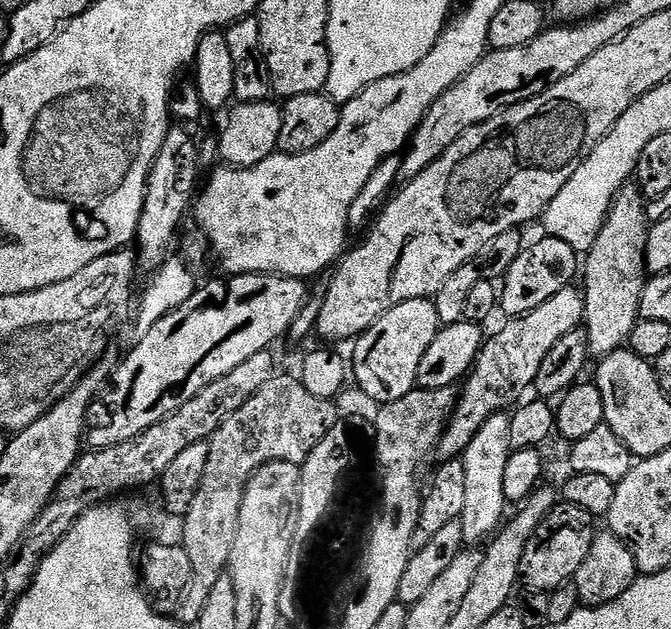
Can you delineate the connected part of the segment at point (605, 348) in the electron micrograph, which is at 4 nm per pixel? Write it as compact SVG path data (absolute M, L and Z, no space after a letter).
M625 186L616 196L608 220L582 264L588 350L593 357L603 358L612 352L621 351L641 319L642 292L646 283L644 259L649 229L648 204L644 193L639 187Z

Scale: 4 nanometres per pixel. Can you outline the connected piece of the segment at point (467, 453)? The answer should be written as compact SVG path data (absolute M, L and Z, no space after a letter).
M497 414L489 418L464 451L462 459L466 466L466 510L462 510L459 520L463 526L465 545L480 546L487 536L495 537L505 523L504 511L510 508L506 498L506 470L512 461L513 451L512 417L508 414Z

